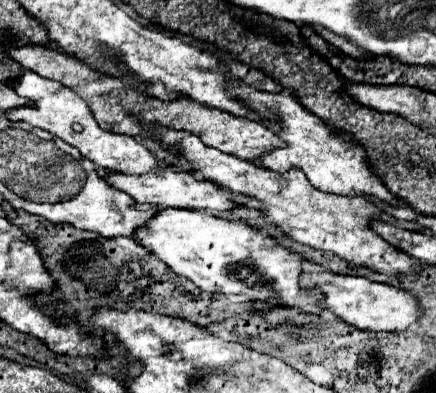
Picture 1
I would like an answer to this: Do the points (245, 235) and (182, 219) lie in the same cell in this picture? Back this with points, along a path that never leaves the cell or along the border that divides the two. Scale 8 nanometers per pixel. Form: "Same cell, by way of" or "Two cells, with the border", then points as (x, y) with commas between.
Same cell, by way of (214, 229)

